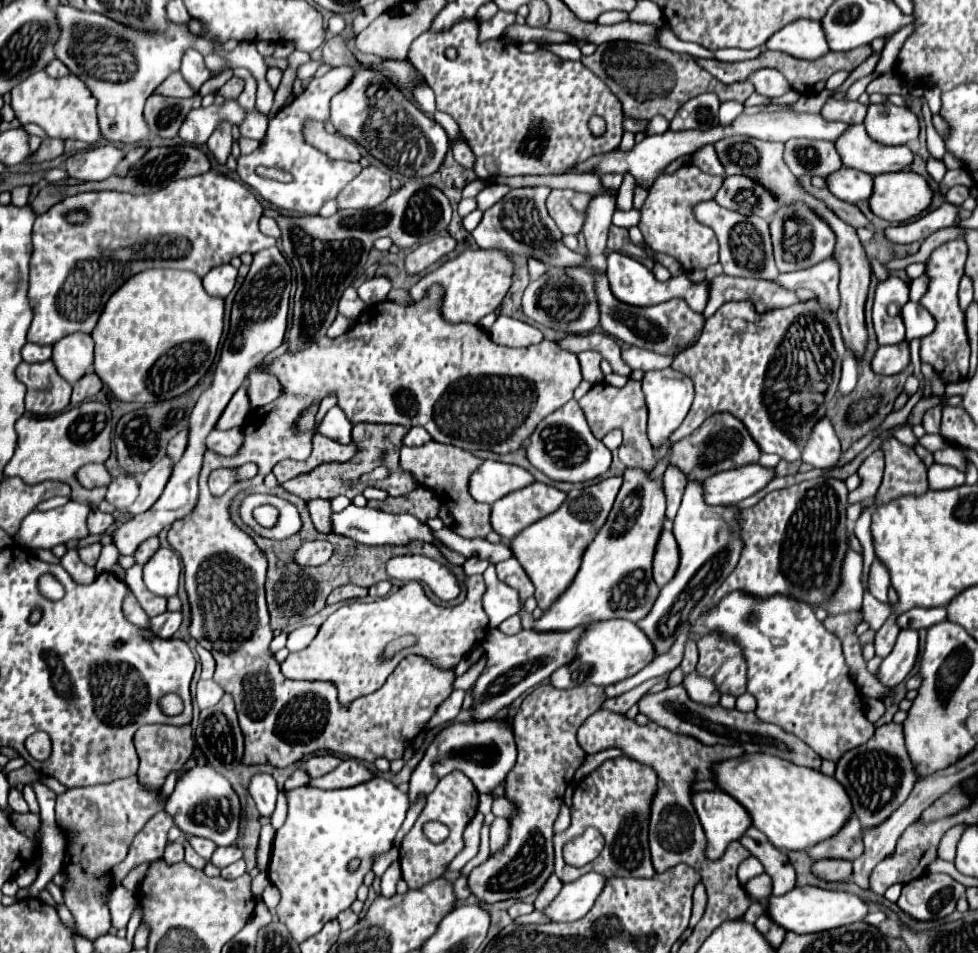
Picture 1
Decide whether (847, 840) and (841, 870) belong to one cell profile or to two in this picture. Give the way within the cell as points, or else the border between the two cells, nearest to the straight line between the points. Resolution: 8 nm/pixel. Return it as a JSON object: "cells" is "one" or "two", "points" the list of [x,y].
{"cells":"two","points":[[811,864],[818,861],[825,861],[826,859],[846,860],[852,863]]}

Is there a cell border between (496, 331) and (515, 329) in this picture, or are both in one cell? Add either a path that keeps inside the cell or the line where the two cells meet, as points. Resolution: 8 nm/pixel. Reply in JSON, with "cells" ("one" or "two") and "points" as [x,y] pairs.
{"cells":"one","points":[[505,325]]}

